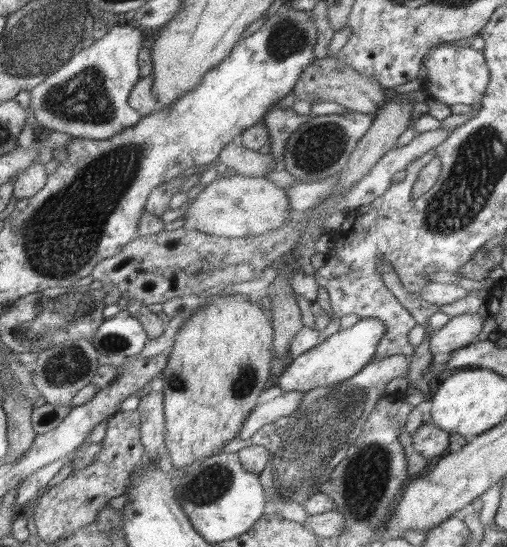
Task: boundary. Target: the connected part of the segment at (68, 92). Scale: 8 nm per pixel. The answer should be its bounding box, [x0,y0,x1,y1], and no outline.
[28,25,142,140]

